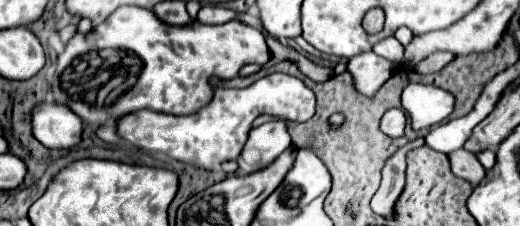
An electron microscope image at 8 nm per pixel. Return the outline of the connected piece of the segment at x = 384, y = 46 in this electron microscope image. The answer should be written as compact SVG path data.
M393 36L381 40L379 44L375 44L373 52L379 54L379 56L383 56L383 58L387 58L387 60L391 60L393 64L399 64L399 62L403 60L403 46L401 46L399 40L393 38Z

